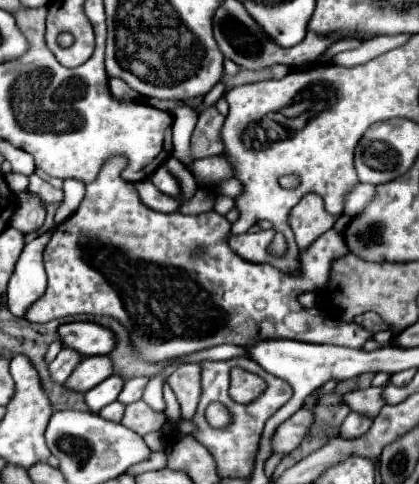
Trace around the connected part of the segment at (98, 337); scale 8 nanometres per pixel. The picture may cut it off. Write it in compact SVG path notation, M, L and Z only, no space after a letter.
M76 321L60 325L60 337L66 347L72 347L84 357L108 355L116 349L116 335L112 329L92 321Z

